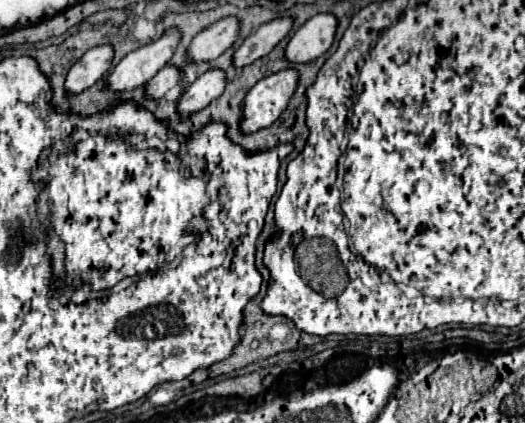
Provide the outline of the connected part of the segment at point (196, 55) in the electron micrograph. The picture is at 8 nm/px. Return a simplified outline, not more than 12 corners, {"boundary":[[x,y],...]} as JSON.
{"boundary":[[224,18],[188,46],[190,62],[216,60],[238,38],[238,20]]}

